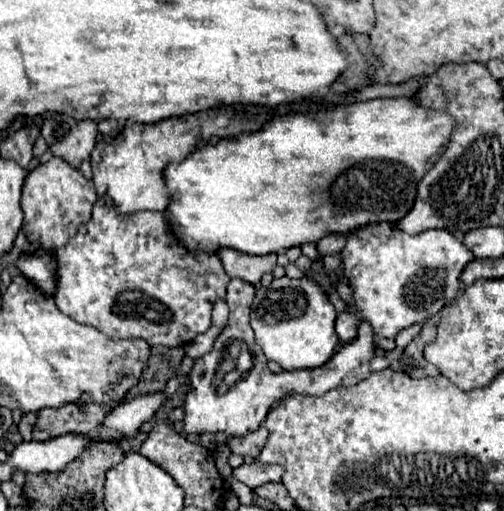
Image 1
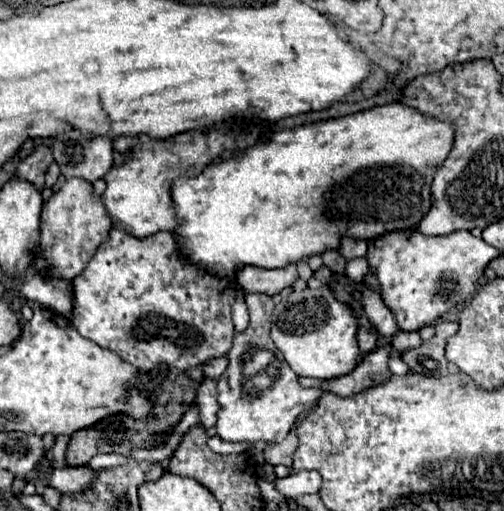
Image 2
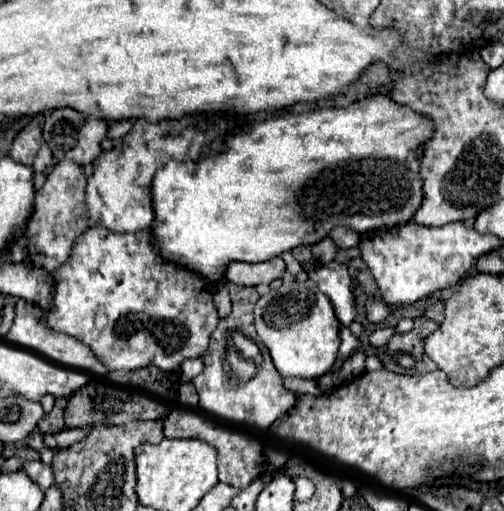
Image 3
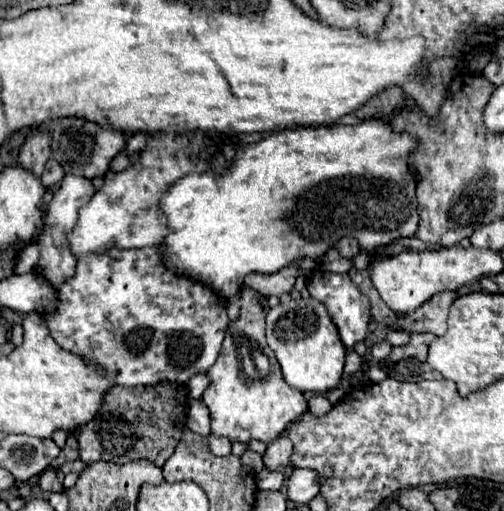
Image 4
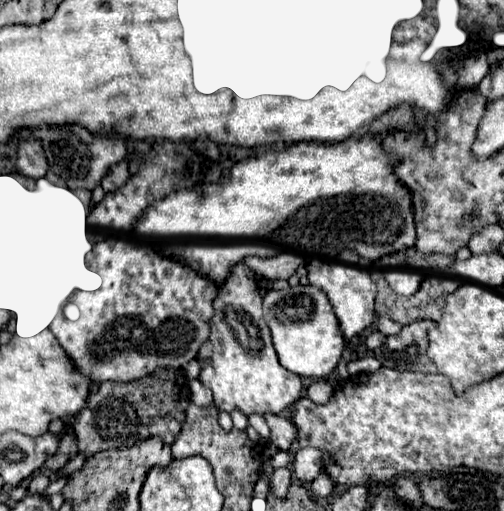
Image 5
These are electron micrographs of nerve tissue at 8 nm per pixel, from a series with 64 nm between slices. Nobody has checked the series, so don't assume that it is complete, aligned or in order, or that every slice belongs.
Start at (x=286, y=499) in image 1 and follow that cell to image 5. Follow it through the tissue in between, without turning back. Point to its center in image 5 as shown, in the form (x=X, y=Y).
(x=321, y=488)

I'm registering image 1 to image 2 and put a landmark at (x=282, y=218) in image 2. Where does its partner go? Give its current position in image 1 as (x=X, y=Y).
(x=267, y=206)

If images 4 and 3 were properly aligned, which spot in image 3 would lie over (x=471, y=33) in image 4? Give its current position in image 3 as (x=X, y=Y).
(x=466, y=19)

